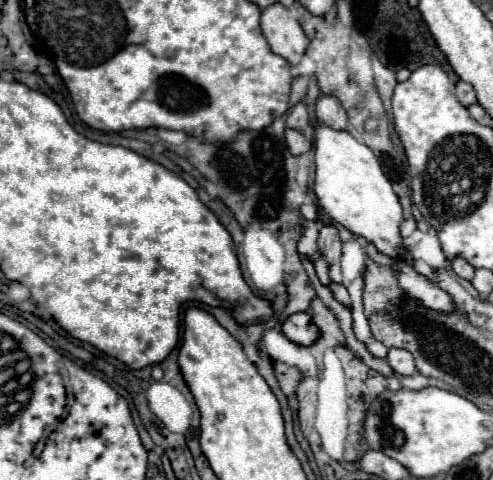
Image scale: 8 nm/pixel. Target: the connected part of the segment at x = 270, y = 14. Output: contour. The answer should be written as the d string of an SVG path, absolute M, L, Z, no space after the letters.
M280 3L266 7L260 15L260 27L272 51L288 59L292 67L298 65L308 47L308 37L304 35L300 23L290 17L288 9Z

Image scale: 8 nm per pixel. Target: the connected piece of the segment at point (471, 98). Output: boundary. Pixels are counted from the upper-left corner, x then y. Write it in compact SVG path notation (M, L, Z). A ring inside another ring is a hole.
M458 81L458 85L456 85L456 97L460 99L460 103L464 107L470 107L470 105L476 103L476 91L474 91L474 87L470 83L464 83L464 81Z

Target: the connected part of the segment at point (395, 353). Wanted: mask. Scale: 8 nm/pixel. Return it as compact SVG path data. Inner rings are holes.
M390 349L388 351L388 363L390 367L398 373L398 375L414 375L416 373L416 365L414 365L414 359L408 351L404 349Z

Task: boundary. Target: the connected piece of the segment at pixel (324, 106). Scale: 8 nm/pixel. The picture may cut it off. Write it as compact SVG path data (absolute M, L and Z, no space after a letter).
M326 93L320 95L320 99L316 103L316 115L318 115L320 123L330 125L332 129L346 129L348 127L346 111L334 95L326 95Z

